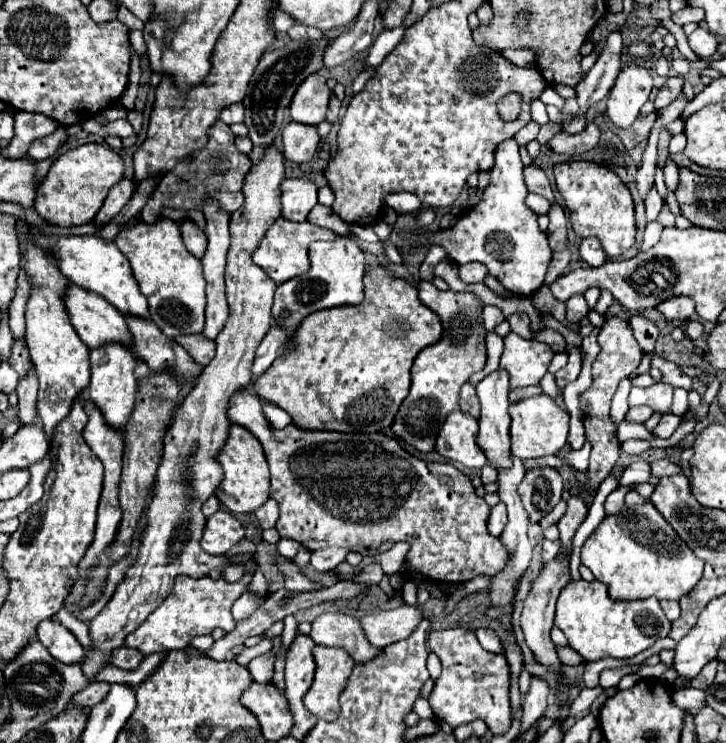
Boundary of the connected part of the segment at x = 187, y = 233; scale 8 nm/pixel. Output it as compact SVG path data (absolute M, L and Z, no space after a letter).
M186 220L182 226L182 238L184 238L184 246L200 260L208 248L208 238L206 234L192 222L192 220Z

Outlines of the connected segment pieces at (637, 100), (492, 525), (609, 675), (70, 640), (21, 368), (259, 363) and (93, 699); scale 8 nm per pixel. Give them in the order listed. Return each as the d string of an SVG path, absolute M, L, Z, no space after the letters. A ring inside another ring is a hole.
M624 68L608 96L608 118L616 128L630 128L640 114L640 108L648 100L652 90L652 76L646 68Z
M498 502L492 510L490 510L490 518L488 518L488 530L494 536L500 536L502 528L506 524L506 506L502 502Z
M628 665L624 668L616 668L616 670L602 670L600 674L600 686L606 688L606 686L618 686L620 678L632 672L637 672L639 666Z
M44 620L38 624L38 642L60 662L74 664L80 662L84 656L82 644L74 638L74 634L54 620Z
M14 342L12 350L10 350L8 364L10 364L10 366L12 366L20 376L26 374L28 364L30 364L30 354L28 354L28 348L26 348L24 342Z
M272 326L268 330L268 334L264 336L264 340L260 342L258 350L256 350L256 360L252 364L252 382L256 382L256 378L276 360L278 356L278 350L284 342L284 332L278 328L278 326Z
M92 682L82 692L78 692L74 696L74 702L76 704L80 702L84 706L94 706L94 704L98 704L108 694L108 690L110 690L110 684L108 682Z

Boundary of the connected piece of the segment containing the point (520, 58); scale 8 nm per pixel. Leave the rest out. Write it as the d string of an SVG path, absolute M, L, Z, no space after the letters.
M508 50L508 60L514 62L516 66L534 66L536 56L532 50Z

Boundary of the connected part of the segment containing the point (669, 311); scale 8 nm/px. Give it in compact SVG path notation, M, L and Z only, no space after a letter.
M676 296L670 300L664 300L662 304L656 306L656 310L666 318L666 320L688 320L688 316L694 314L694 302L688 296Z

